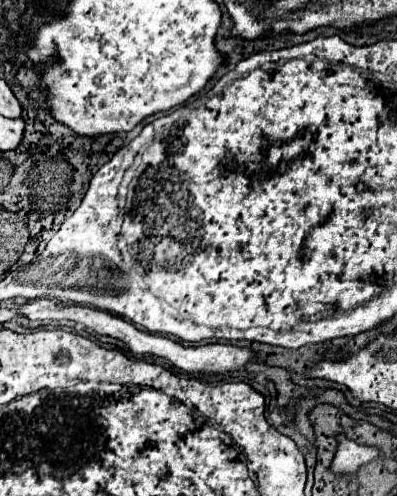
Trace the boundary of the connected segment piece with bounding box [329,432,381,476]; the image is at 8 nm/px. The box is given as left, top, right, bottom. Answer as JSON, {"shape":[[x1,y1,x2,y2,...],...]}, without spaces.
{"shape":[[339,432,335,434,337,450,331,460,329,470,337,476,353,476,369,462,377,460,381,450,373,444,359,444,357,440,351,440,347,434]]}

